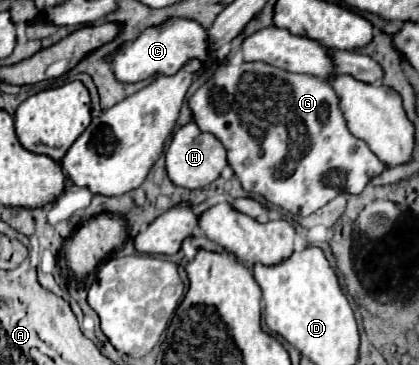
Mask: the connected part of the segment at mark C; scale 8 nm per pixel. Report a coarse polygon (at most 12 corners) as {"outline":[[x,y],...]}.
{"outline":[[173,18],[147,28],[111,56],[117,80],[177,72],[199,56],[207,32]]}

